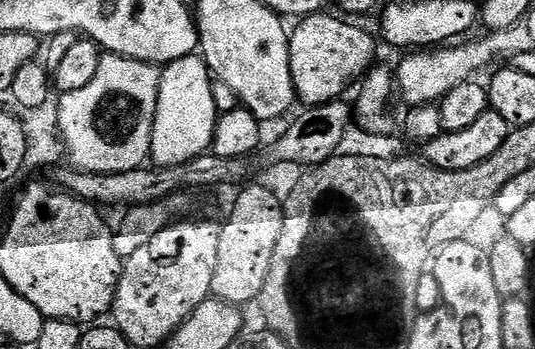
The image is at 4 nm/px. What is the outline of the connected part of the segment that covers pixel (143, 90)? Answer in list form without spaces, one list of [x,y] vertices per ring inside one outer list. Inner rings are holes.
[[[103,53],[92,81],[76,92],[61,95],[59,100],[58,132],[69,165],[93,174],[139,169],[150,157],[160,80],[159,67],[152,62]]]

